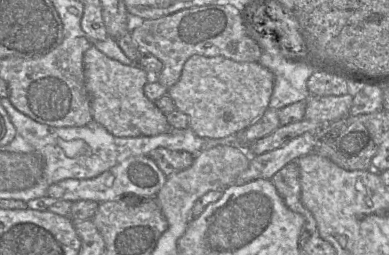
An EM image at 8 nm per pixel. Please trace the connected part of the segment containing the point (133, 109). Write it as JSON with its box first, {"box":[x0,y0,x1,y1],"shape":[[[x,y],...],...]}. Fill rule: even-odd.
{"box":[83,46,172,137],"shape":[[[91,46],[83,57],[84,78],[90,95],[93,121],[116,137],[147,137],[172,130],[166,115],[144,94],[144,86],[152,76],[141,66],[124,65]]]}

